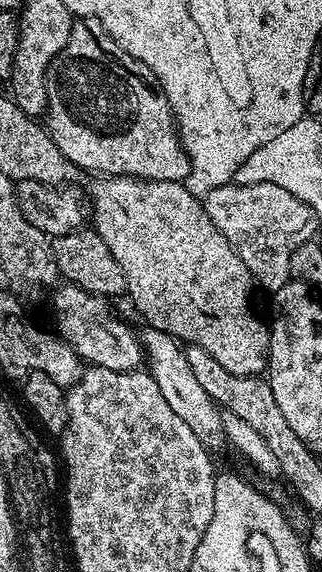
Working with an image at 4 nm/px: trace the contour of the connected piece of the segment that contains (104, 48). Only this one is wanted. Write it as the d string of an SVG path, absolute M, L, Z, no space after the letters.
M81 16L76 19L73 30L69 34L69 42L65 42L65 50L53 58L53 62L47 71L47 110L45 113L45 127L50 132L57 150L69 158L69 162L75 164L76 169L87 172L95 172L99 176L135 176L138 180L178 180L186 181L191 173L191 160L187 156L187 151L183 148L183 141L179 139L177 125L175 123L175 114L171 110L171 104L167 101L167 92L159 87L159 81L145 66L145 62L137 62L133 54L121 50L117 46L114 36L110 36L101 26L101 22L92 16Z

